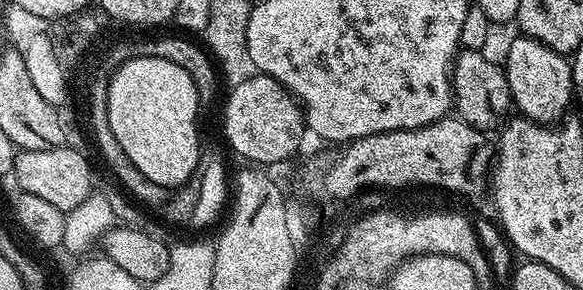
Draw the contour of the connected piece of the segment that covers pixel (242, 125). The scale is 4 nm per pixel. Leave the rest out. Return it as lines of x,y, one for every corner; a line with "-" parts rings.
256,75
240,85
234,86
227,97
227,106
223,109
223,137
227,145
239,157
244,157
244,162
255,167
271,167
287,161
299,149
305,134
305,118
303,106
296,101
291,93
277,79

